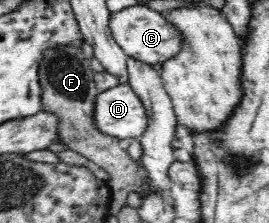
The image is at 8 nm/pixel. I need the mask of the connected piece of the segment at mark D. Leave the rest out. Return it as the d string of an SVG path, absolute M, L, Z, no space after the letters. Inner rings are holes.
M121 83L97 94L93 123L102 134L120 141L141 137L148 124L139 97L129 84Z

